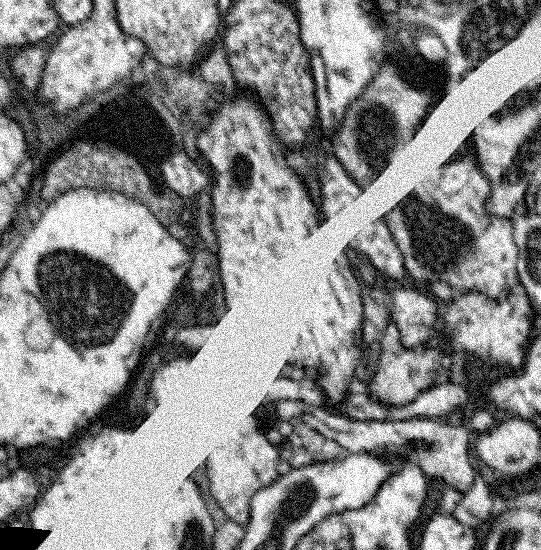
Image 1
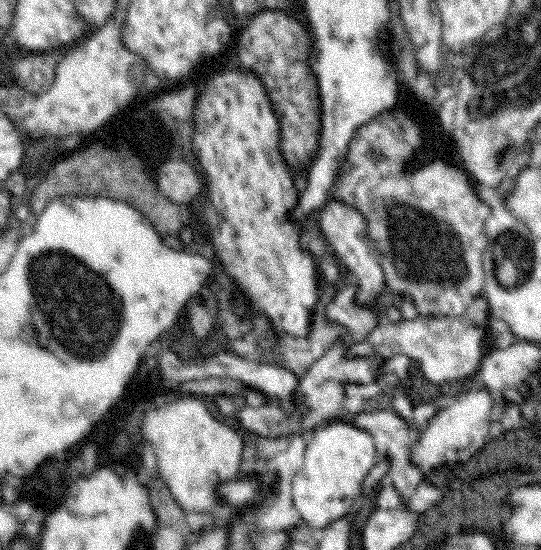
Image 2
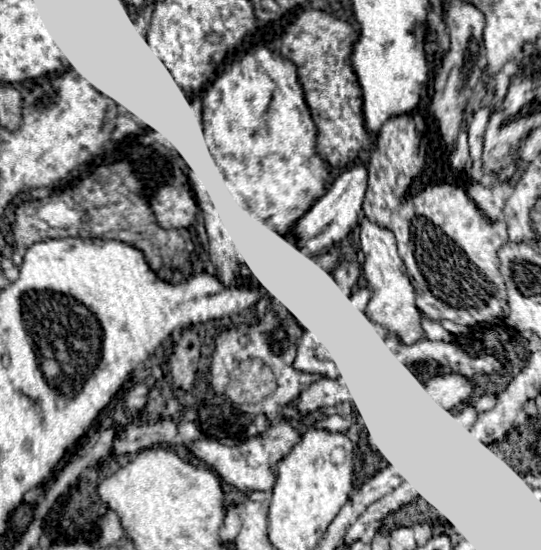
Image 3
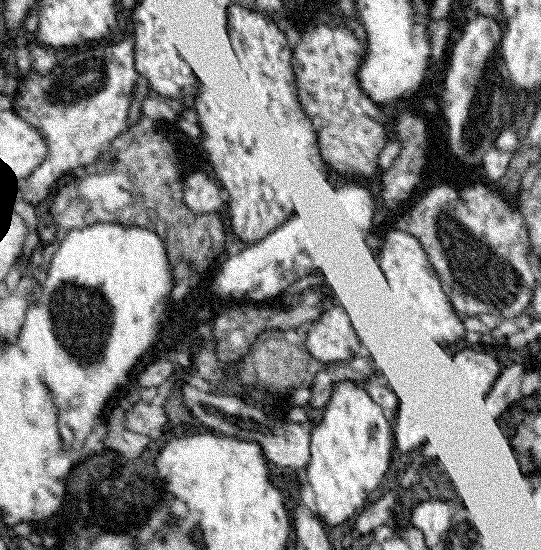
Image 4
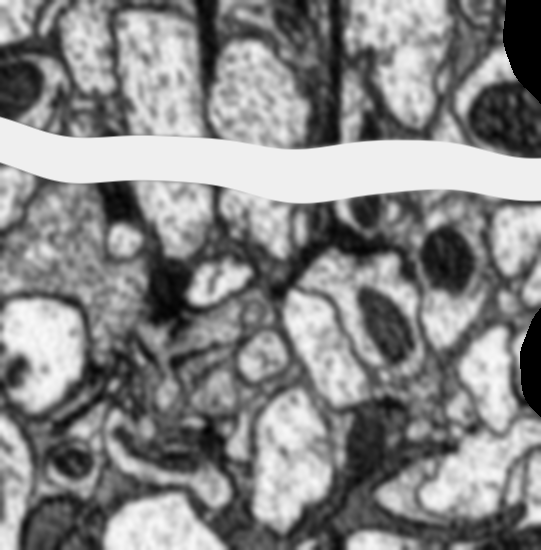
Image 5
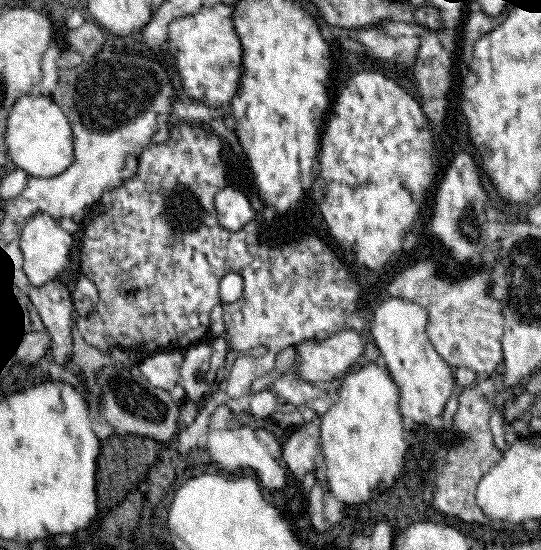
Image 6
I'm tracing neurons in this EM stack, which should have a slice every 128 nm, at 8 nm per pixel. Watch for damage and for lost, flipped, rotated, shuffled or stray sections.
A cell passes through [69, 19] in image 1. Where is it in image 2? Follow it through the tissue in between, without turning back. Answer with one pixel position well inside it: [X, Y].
[97, 3]

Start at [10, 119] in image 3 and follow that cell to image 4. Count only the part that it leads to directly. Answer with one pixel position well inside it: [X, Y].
[43, 59]

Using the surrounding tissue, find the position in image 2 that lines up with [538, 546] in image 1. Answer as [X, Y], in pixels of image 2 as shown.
[481, 537]

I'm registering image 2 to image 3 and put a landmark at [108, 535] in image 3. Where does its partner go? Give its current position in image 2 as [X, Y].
[146, 487]

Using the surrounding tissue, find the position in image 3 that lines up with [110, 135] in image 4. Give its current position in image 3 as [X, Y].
[67, 163]

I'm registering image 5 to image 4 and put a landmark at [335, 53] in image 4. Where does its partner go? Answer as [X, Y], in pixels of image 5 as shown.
[242, 57]

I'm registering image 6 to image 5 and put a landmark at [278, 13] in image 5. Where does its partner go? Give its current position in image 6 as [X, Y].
[403, 45]

